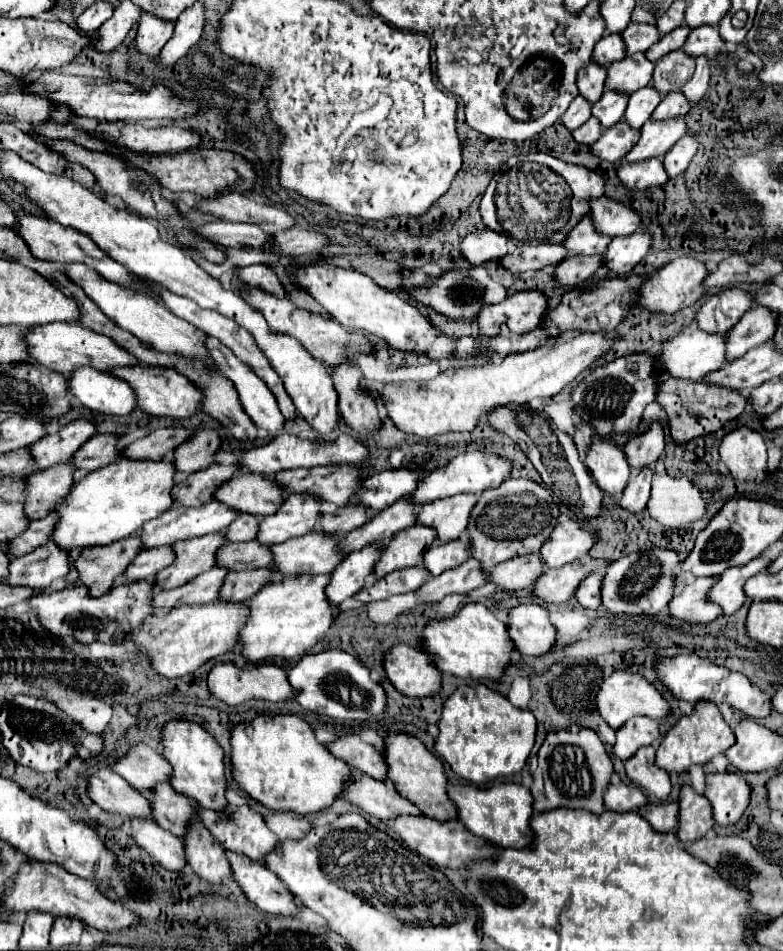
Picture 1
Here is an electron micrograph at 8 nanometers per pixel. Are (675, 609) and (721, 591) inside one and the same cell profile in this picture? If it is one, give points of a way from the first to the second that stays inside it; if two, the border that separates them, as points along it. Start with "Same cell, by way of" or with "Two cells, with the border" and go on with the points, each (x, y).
Two cells, with the border (717, 577), (717, 582), (712, 586), (712, 588), (709, 589), (707, 599), (709, 600), (709, 603), (717, 604), (717, 607), (721, 608), (722, 616)

